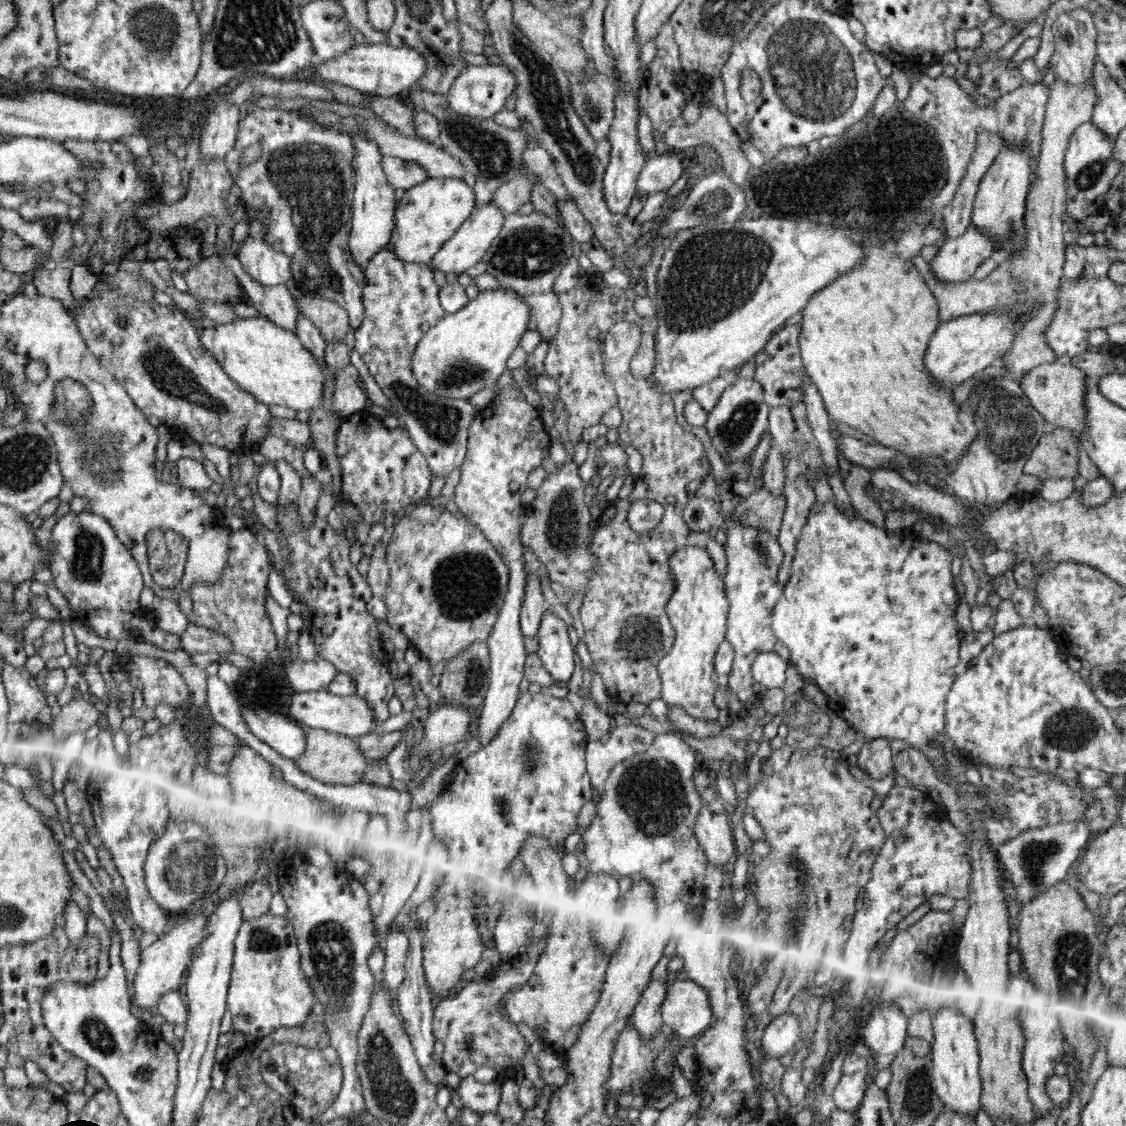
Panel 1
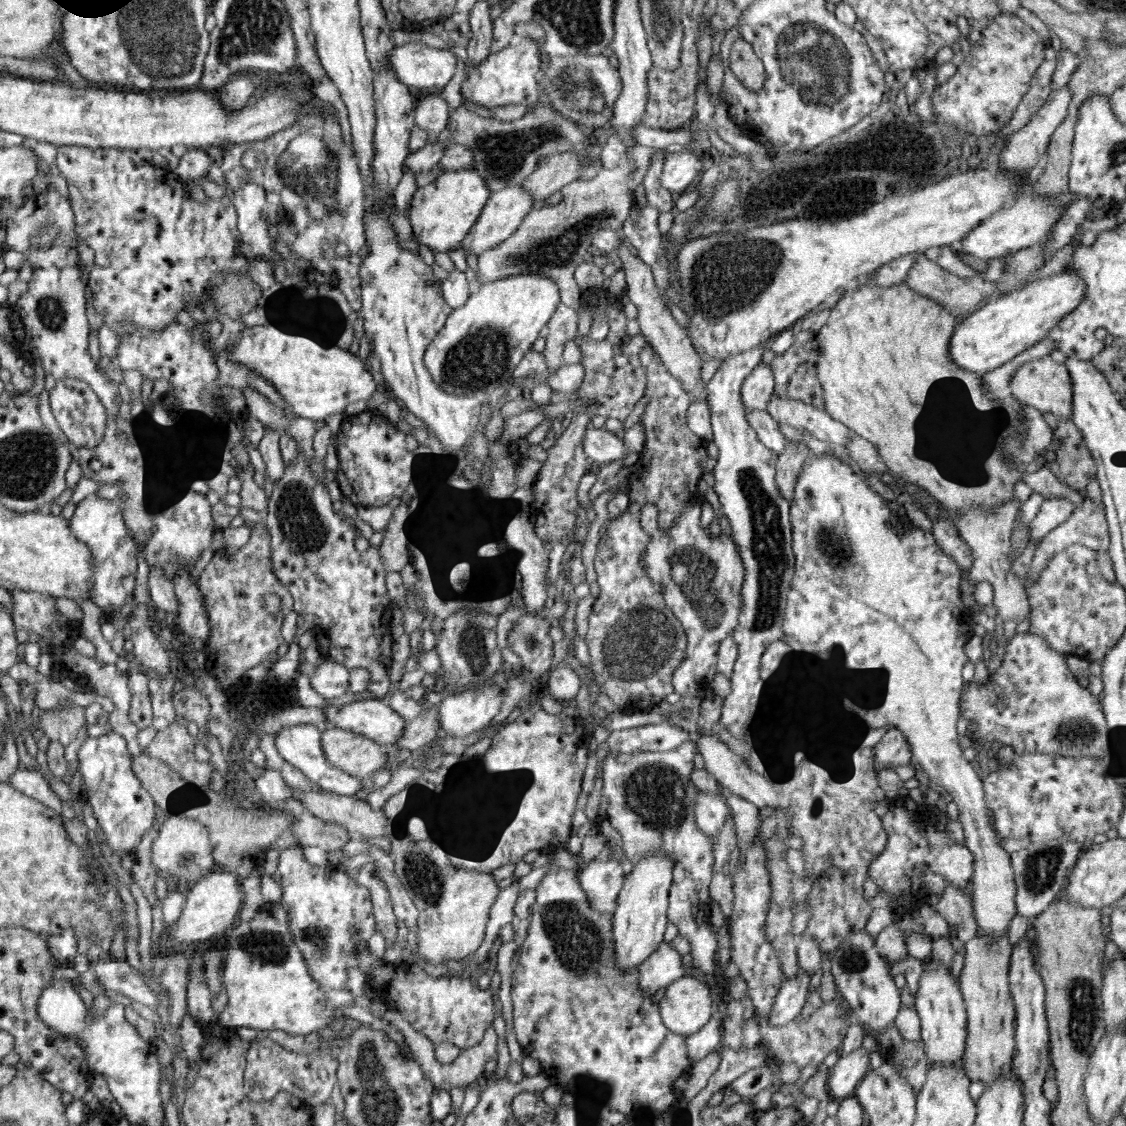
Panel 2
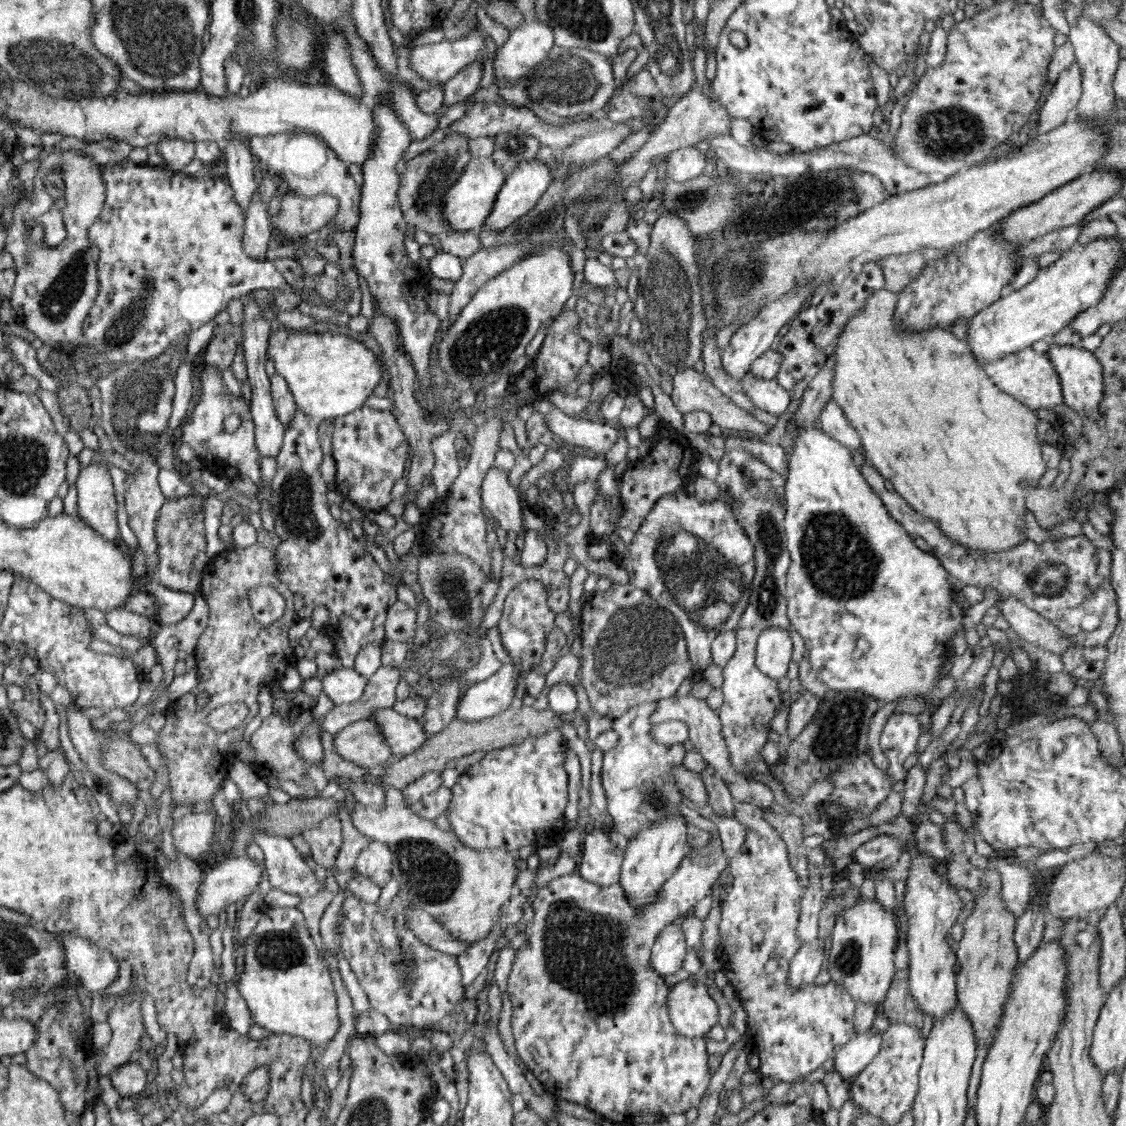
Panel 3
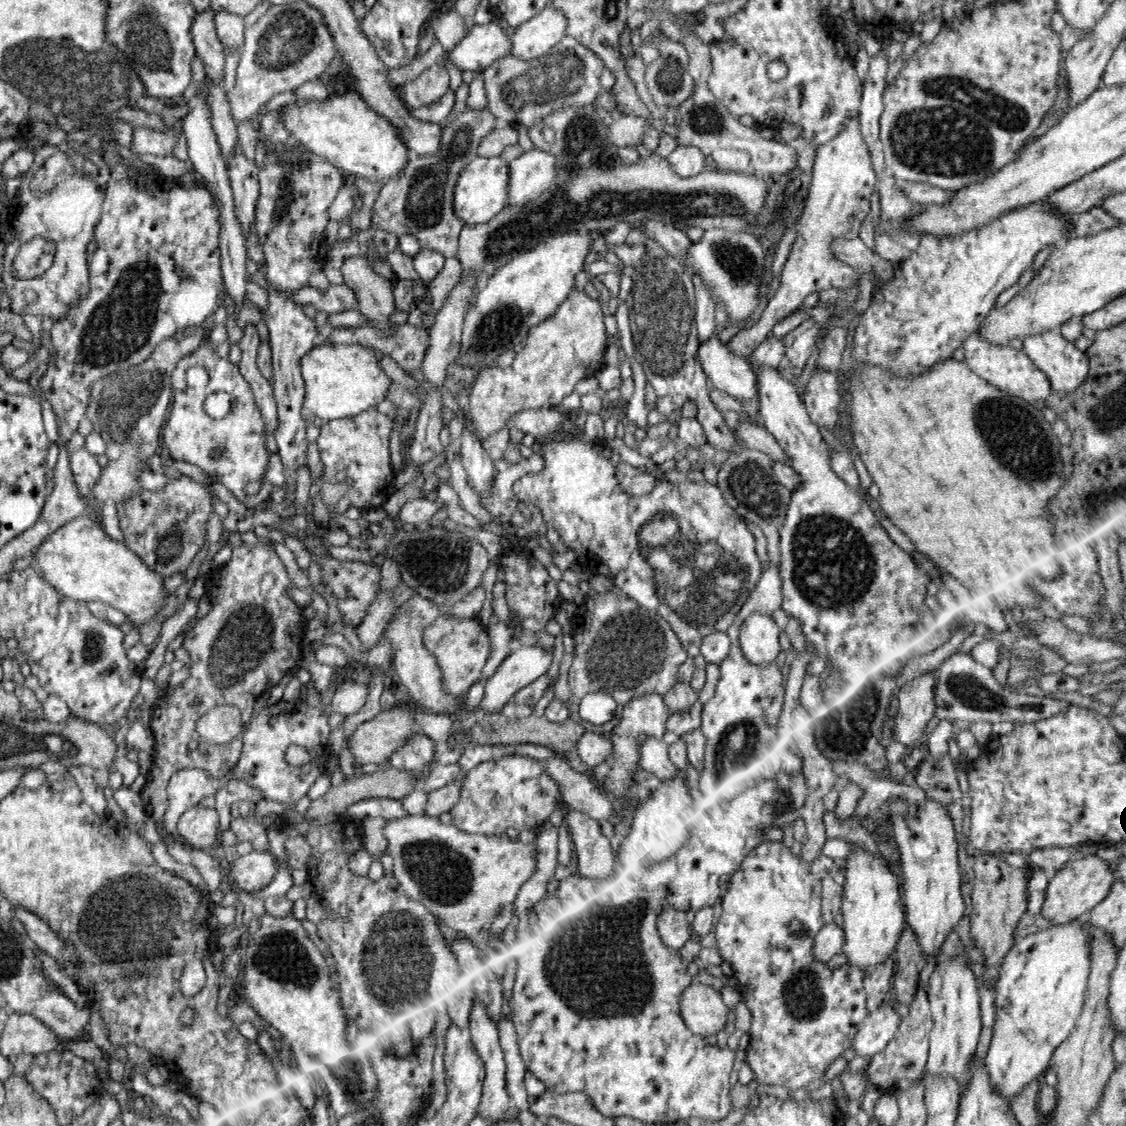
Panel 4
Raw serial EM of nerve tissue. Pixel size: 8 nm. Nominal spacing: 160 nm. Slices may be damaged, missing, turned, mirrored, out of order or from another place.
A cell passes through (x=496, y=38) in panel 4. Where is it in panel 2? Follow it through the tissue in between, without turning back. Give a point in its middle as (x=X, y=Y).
(x=419, y=66)

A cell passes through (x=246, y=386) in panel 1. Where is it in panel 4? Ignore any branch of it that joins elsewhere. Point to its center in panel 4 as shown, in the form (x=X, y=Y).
(x=342, y=380)

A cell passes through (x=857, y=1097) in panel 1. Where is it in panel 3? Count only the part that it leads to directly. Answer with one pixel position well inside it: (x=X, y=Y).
(x=862, y=1049)

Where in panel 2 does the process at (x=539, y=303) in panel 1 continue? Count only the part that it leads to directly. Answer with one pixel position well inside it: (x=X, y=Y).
(x=563, y=327)

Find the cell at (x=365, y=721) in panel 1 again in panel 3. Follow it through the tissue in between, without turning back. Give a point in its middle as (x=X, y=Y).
(x=405, y=736)

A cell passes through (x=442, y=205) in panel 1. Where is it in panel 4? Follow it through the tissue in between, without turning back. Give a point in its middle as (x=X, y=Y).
(x=481, y=193)

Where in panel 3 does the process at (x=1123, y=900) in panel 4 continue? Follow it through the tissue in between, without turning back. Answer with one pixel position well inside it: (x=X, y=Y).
(x=1114, y=962)

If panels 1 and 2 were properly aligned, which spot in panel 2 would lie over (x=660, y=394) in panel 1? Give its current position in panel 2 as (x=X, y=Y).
(x=667, y=396)

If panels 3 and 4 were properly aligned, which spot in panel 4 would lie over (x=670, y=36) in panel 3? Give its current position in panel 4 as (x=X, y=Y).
(x=664, y=40)

